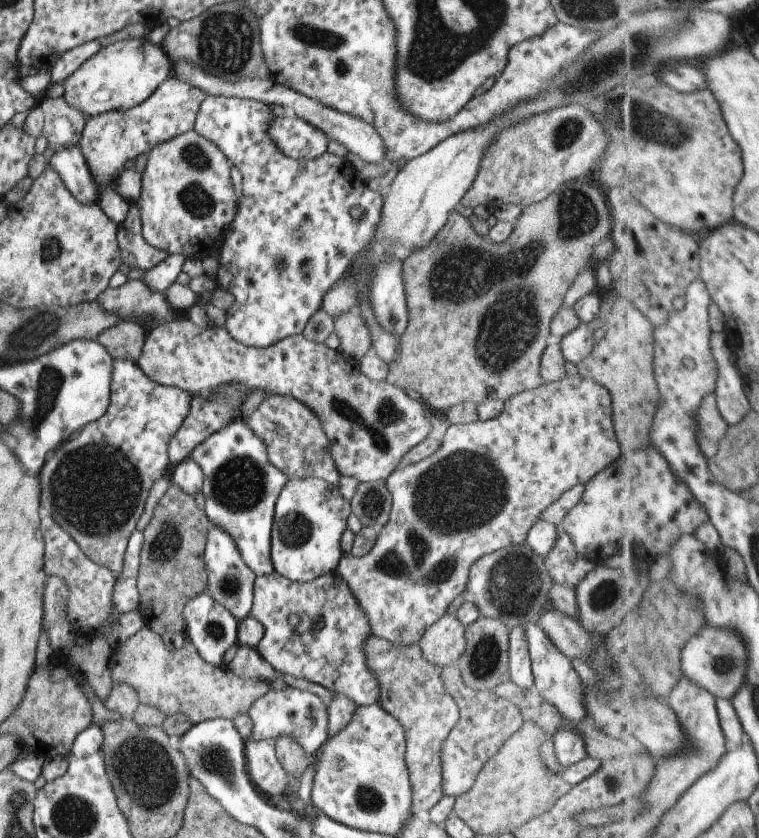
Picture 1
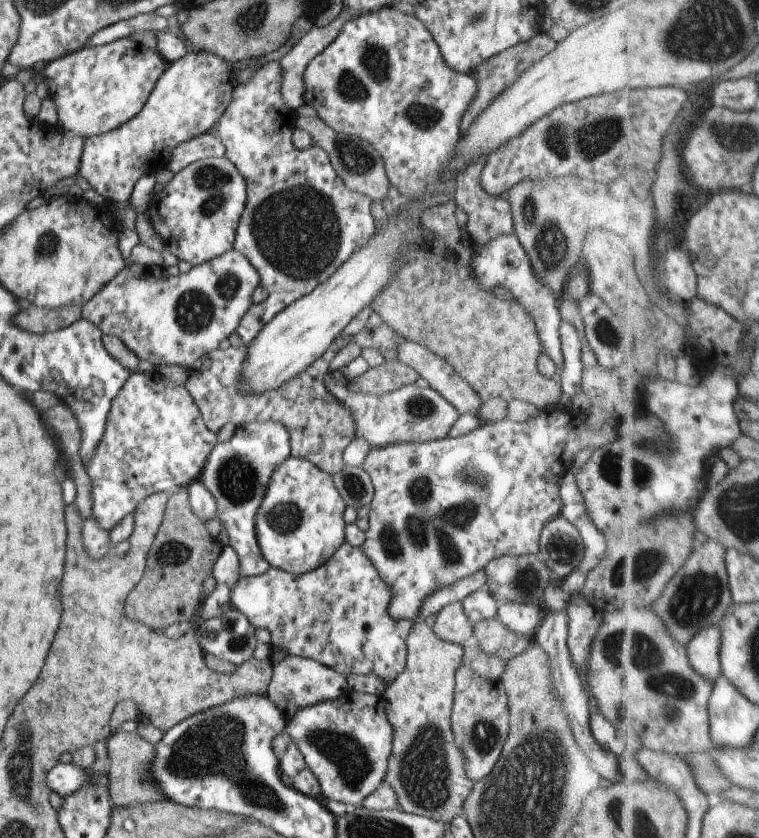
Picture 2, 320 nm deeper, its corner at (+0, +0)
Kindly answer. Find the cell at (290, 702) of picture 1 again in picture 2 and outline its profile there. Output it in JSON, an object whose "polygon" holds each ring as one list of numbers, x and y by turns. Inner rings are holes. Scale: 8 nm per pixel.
{"polygon":[[289,655,283,660,271,661,272,677,266,688,266,695,275,703,288,719,297,709,307,705,314,705,319,701,334,699,346,686,346,677,336,673,332,668,320,665,312,658]]}

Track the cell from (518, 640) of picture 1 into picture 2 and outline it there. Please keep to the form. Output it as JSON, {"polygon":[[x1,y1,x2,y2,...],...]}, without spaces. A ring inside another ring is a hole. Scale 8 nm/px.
{"polygon":[[519,601,497,602,498,621,513,632,533,637,541,618,541,609]]}

